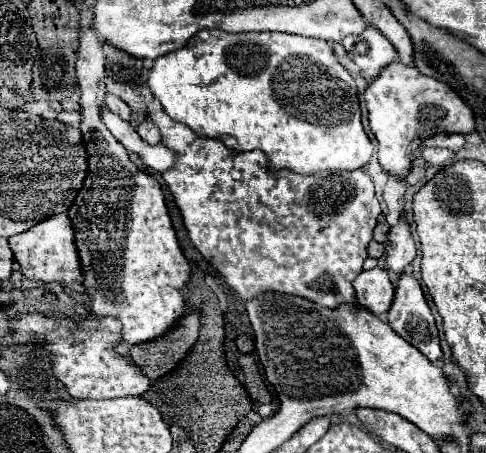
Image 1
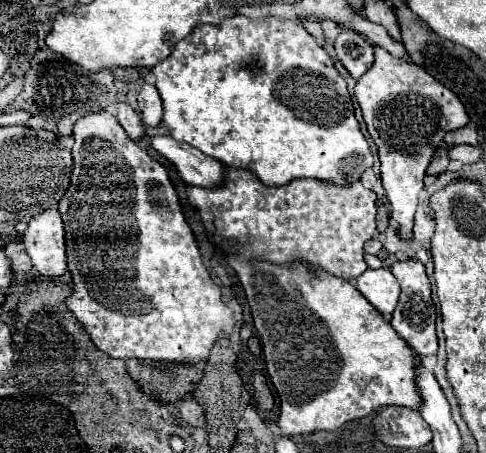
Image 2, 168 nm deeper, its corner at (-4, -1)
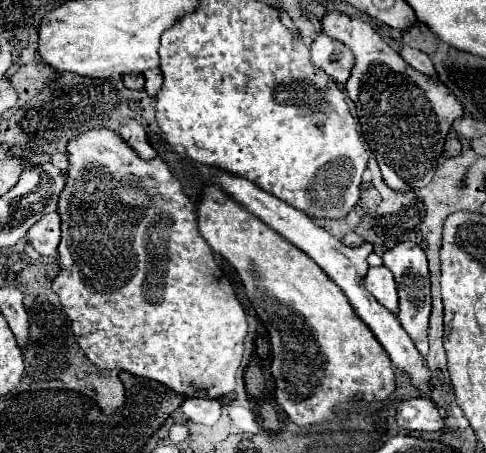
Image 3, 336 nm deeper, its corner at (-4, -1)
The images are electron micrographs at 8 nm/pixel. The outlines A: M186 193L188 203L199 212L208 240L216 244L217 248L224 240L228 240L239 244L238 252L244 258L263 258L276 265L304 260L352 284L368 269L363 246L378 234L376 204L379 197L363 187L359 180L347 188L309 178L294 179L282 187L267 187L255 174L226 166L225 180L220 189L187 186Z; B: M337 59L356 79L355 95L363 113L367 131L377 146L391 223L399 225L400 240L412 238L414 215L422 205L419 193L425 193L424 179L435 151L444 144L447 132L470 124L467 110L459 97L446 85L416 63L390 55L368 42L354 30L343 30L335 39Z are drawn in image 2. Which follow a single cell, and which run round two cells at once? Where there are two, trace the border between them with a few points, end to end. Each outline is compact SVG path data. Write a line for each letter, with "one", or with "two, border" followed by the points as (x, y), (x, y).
A: one
B: two, border (373, 44), (372, 63), (356, 80)

